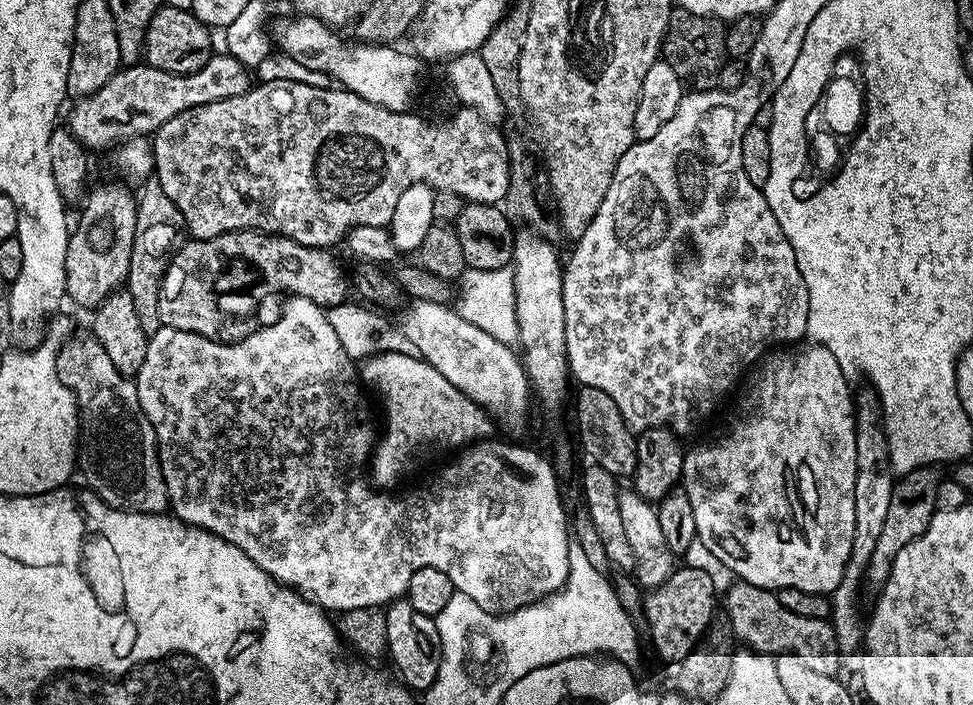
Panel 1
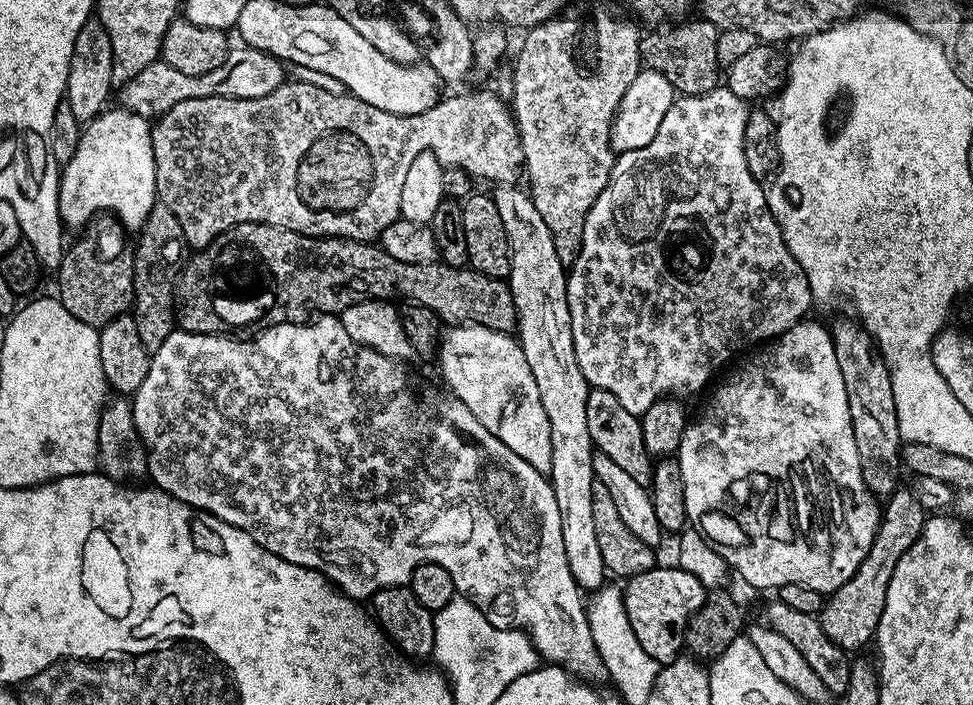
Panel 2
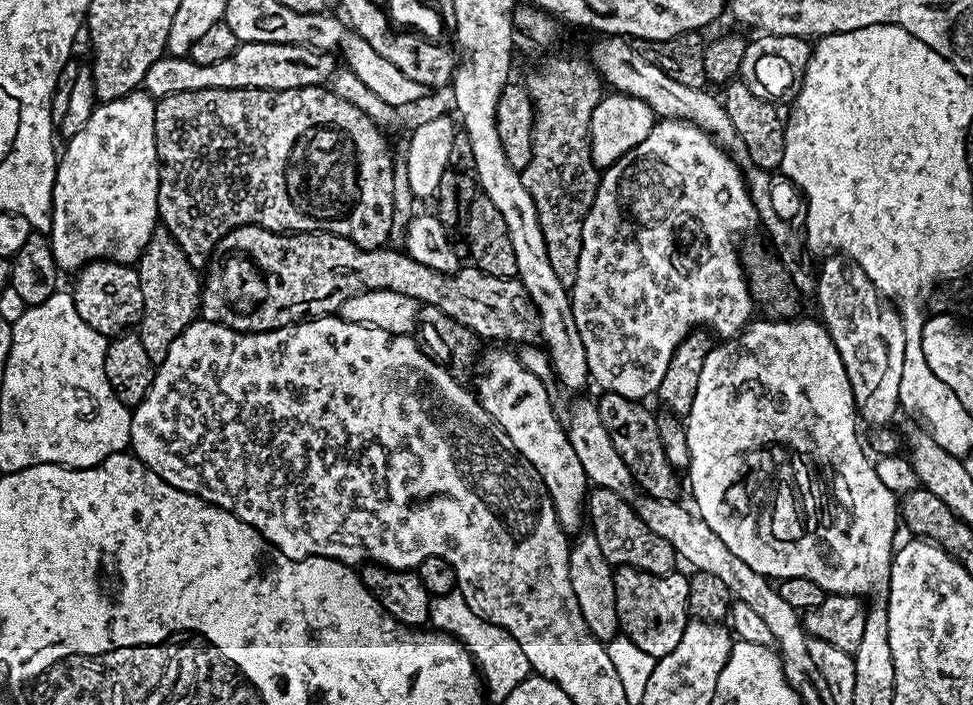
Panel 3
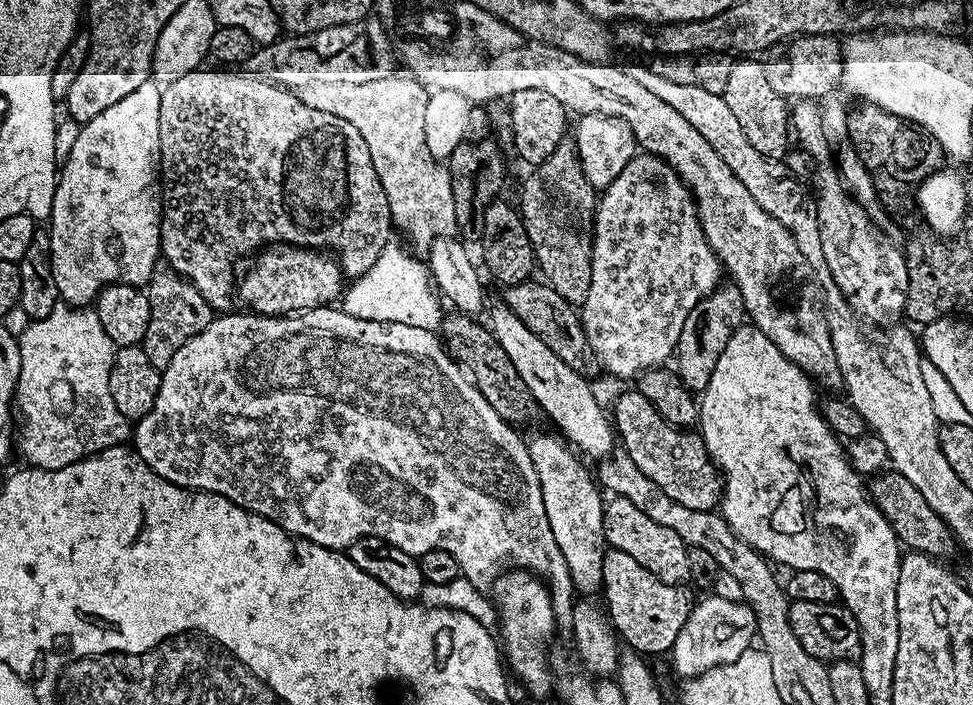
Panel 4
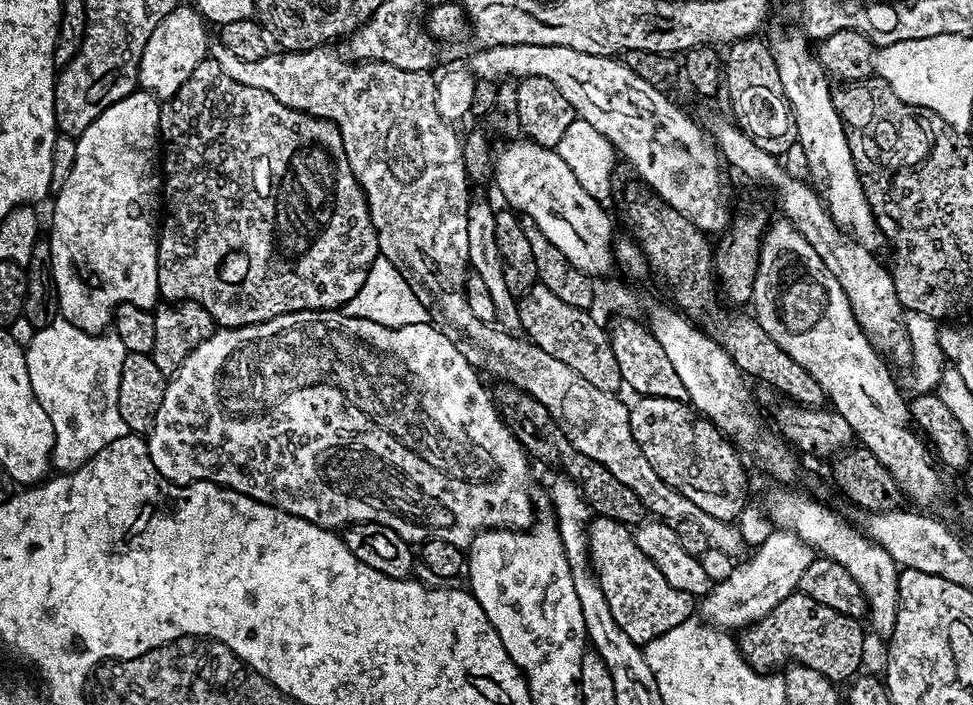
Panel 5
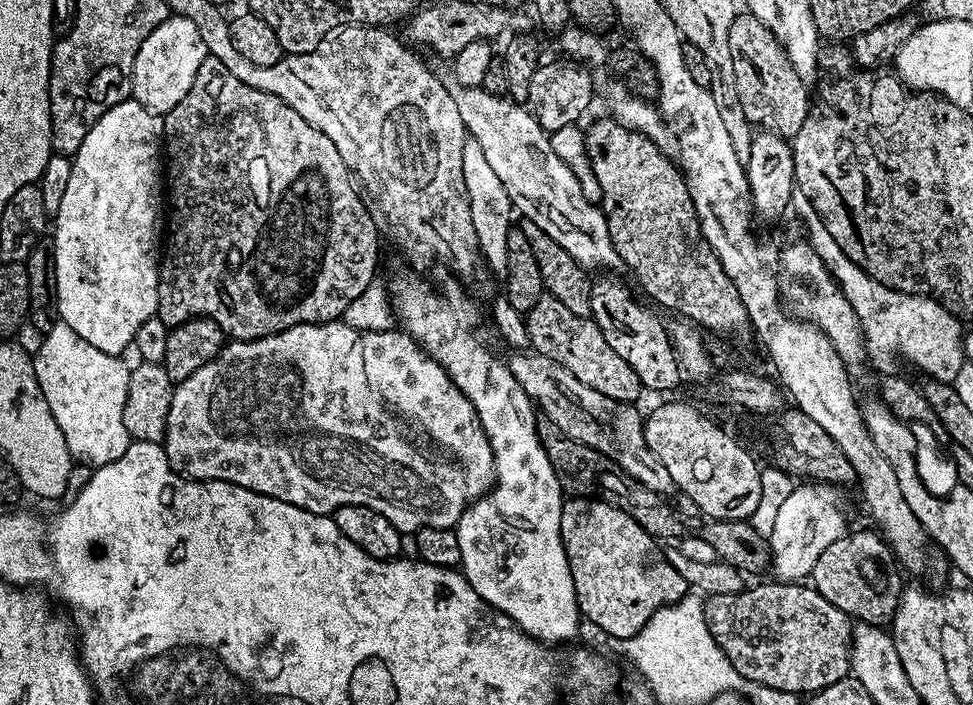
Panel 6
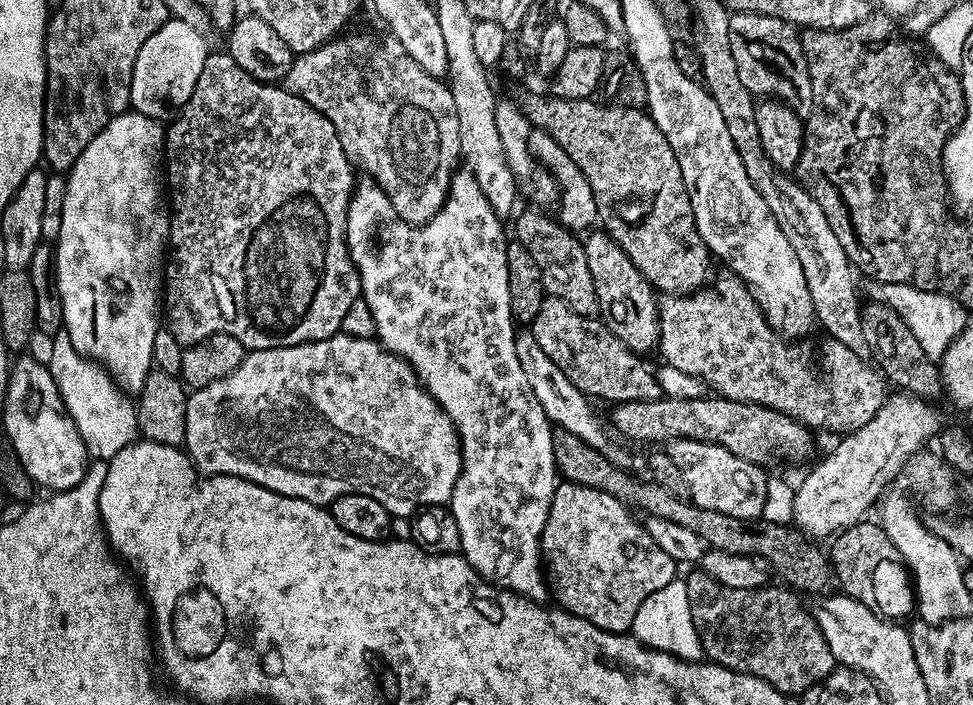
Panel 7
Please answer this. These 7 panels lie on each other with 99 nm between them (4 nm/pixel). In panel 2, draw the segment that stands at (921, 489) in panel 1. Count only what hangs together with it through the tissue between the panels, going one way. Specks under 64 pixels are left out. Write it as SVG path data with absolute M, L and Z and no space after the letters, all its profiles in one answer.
M897 487L883 501L880 525L874 534L870 554L860 569L838 591L825 599L824 607L818 613L822 630L826 630L826 638L830 638L830 642L849 654L855 653L855 648L864 648L867 644L869 647L873 643L882 610L886 606L886 590L890 586L894 566L898 566L900 556L906 554L906 550L910 550L912 543L920 537L925 519L926 509L920 505L920 499L911 487Z

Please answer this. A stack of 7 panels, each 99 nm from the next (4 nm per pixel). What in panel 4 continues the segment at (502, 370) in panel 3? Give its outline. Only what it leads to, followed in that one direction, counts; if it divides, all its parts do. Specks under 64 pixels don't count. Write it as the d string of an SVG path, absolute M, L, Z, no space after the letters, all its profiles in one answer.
M536 434L527 439L526 445L542 489L546 518L570 570L572 587L581 597L595 597L594 594L597 595L603 589L602 562L606 551L601 489L593 475L591 478L580 464L580 458L557 435Z

